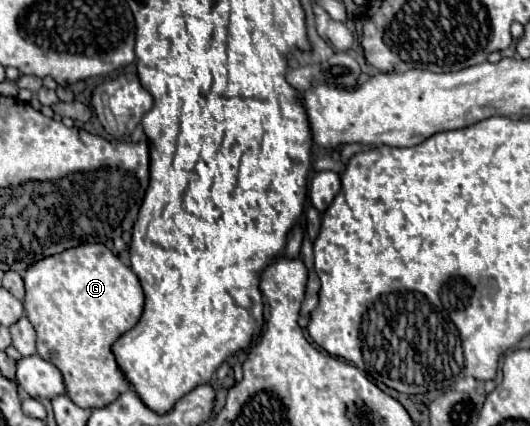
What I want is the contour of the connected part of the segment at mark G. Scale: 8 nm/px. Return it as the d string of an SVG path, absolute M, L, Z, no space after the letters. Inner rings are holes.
M85 243L33 263L25 271L23 281L27 291L23 307L37 331L37 353L61 371L69 399L79 407L95 409L109 405L117 395L127 391L129 385L115 363L111 345L125 331L133 329L143 313L143 289L137 275L103 243Z

